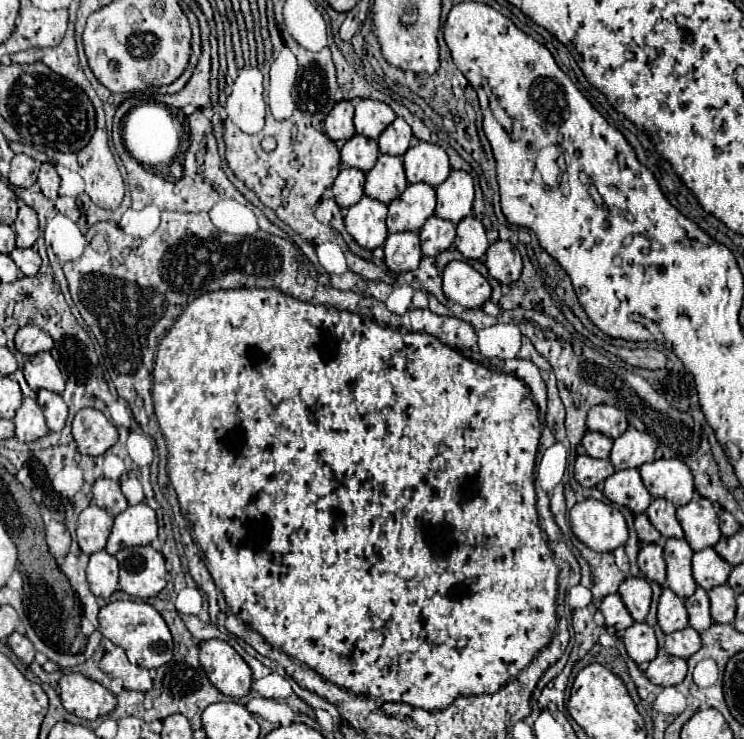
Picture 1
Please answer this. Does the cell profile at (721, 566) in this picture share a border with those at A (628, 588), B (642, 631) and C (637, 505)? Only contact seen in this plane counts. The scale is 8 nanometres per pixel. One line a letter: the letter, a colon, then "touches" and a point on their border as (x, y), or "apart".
A: apart
B: apart
C: apart

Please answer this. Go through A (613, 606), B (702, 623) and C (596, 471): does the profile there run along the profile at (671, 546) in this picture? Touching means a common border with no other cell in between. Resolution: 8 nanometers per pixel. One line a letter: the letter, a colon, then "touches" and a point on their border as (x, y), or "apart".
A: apart
B: touches (692, 594)
C: apart

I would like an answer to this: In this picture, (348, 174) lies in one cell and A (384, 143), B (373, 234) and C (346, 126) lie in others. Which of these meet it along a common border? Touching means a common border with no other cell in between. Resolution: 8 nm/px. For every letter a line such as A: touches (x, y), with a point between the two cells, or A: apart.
A: apart
B: touches (355, 203)
C: apart

